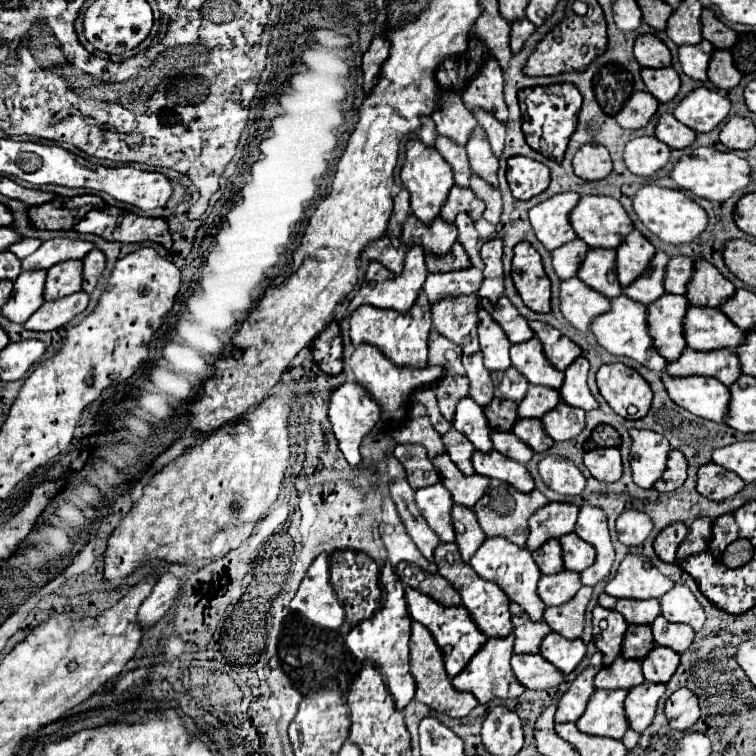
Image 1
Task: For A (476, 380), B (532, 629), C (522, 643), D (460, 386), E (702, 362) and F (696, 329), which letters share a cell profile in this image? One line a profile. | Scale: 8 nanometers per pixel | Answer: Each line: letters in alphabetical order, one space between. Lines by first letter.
A
B C
D
E
F

